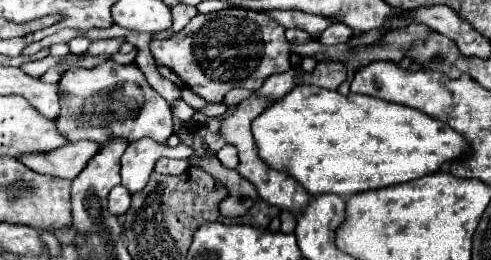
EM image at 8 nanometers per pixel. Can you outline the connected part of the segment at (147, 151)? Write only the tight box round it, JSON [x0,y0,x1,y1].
[122,138,192,194]

